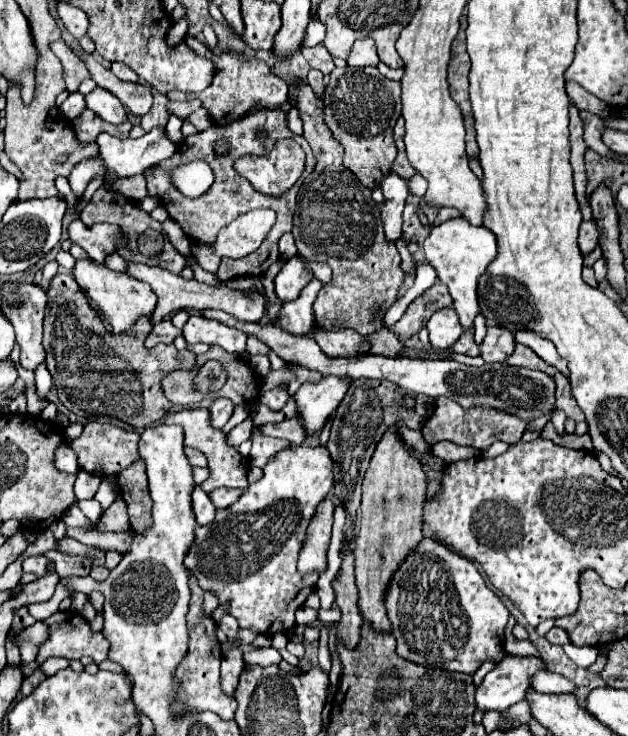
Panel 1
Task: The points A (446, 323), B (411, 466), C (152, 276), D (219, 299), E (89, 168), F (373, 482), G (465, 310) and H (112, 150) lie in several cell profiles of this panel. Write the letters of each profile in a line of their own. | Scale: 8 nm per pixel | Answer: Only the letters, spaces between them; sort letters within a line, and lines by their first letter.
A
B F
C D
E
G
H

